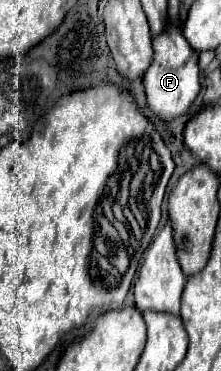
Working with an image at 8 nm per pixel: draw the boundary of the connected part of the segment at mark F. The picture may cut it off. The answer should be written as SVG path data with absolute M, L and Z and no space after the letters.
M167 26L163 34L159 34L159 38L153 38L153 50L155 50L153 62L143 76L147 104L161 120L175 120L189 110L189 106L193 104L201 90L197 64L199 52L195 52L191 44L183 38L179 26Z

